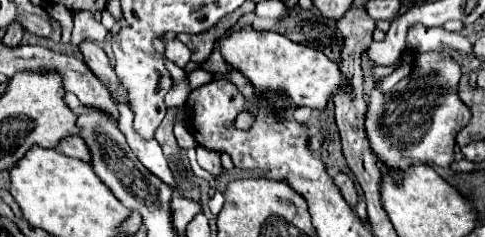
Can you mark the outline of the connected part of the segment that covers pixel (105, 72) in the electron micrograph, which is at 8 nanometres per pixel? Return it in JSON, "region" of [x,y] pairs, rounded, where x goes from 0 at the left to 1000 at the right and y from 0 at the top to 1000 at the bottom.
{"region":[[[173,165],[173,173],[161,190],[161,215],[165,215],[173,266],[186,283],[186,300],[190,300],[198,325],[206,325],[227,384],[235,384],[235,401],[239,401],[243,426],[260,435],[260,384],[252,376],[252,359],[247,359],[235,291],[231,291],[227,266],[223,266],[219,224],[210,215],[210,198],[206,198],[202,181],[186,181],[181,165]]]}

